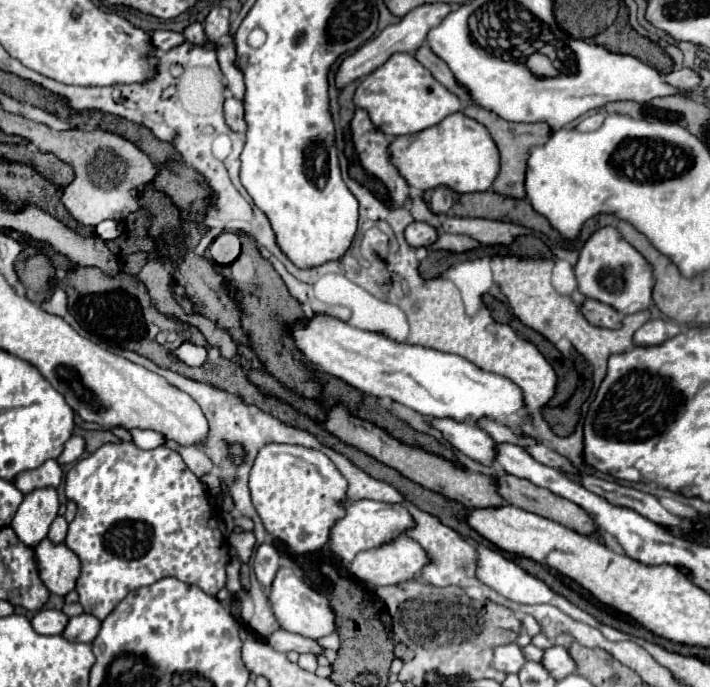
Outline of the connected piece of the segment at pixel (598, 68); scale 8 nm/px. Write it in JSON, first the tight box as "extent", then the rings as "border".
{"extent":[428,3,686,131],"border":[[[466,3],[456,11],[452,11],[442,21],[442,25],[434,27],[428,33],[428,45],[440,59],[448,63],[458,83],[470,91],[474,103],[478,103],[488,111],[494,111],[506,121],[520,121],[520,123],[544,121],[552,127],[552,131],[556,131],[556,129],[562,129],[566,123],[578,119],[586,111],[604,107],[606,103],[612,103],[612,101],[632,99],[638,103],[646,103],[646,101],[652,101],[654,97],[686,95],[686,91],[668,85],[654,67],[642,63],[640,59],[632,55],[616,55],[606,51],[600,45],[572,39],[570,36],[566,36],[564,42],[572,47],[576,55],[574,75],[538,77],[522,63],[502,61],[502,85],[494,85],[494,57],[488,55],[470,37],[468,17],[472,13],[474,13],[474,3]]]}

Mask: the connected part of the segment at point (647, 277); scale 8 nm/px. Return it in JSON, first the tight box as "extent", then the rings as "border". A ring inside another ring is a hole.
{"extent":[574,227,652,315],"border":[[[616,227],[598,229],[582,247],[580,259],[574,267],[578,291],[590,299],[614,307],[622,315],[638,313],[652,303],[652,267],[650,263],[618,233]]]}

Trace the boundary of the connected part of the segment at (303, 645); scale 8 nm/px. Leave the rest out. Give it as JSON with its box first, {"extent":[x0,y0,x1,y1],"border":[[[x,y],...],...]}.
{"extent":[268,629,320,653],"border":[[[276,629],[268,639],[268,645],[274,647],[276,651],[288,653],[288,651],[298,651],[298,653],[320,653],[320,645],[314,639],[306,639],[302,635],[294,635],[294,633],[286,633],[284,629]]]}

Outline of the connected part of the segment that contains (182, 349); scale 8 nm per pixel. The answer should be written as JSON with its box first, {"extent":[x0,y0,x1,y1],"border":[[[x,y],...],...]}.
{"extent":[176,343,206,367],"border":[[[182,343],[178,349],[176,349],[176,357],[180,357],[186,365],[190,367],[198,367],[204,363],[206,359],[206,349],[204,347],[196,347],[192,343]]]}

